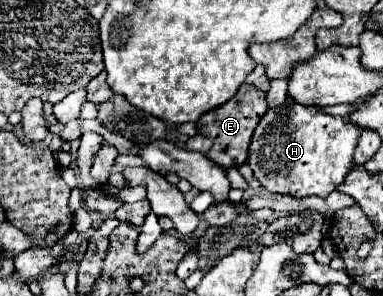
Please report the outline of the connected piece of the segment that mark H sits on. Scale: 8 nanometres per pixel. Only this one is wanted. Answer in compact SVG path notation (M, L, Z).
M288 97L286 105L270 107L260 119L250 141L246 163L260 185L270 193L292 195L296 199L310 195L326 197L352 169L352 153L360 131L362 129L346 117L322 113L316 105L302 105Z

